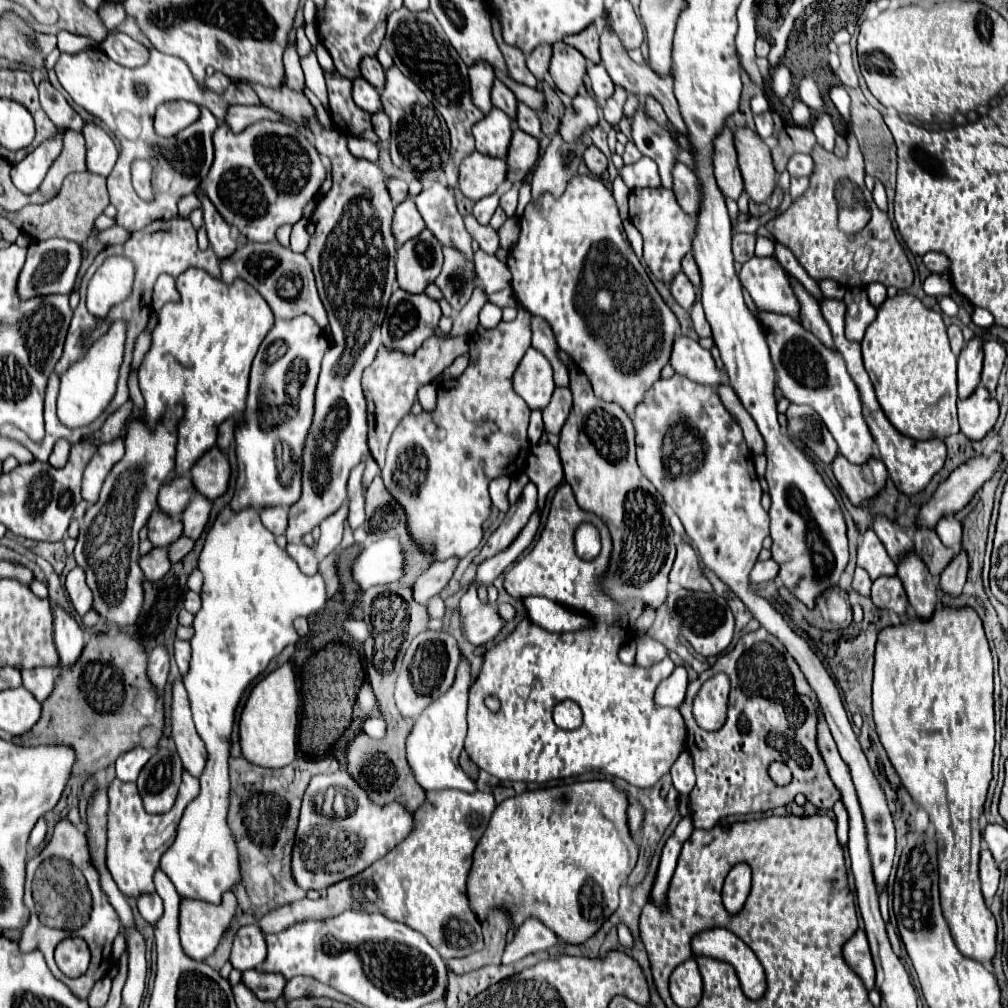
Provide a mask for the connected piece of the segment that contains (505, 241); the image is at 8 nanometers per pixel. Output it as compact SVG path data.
M515 216L507 218L505 224L499 228L499 238L501 238L501 248L505 252L509 252L513 244L519 240L519 220Z

